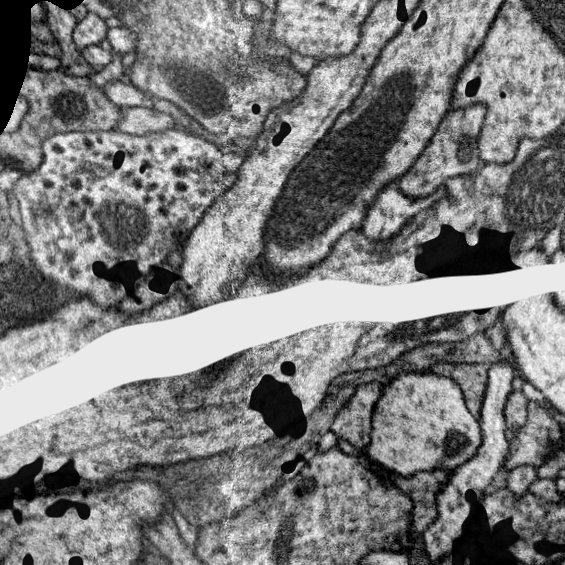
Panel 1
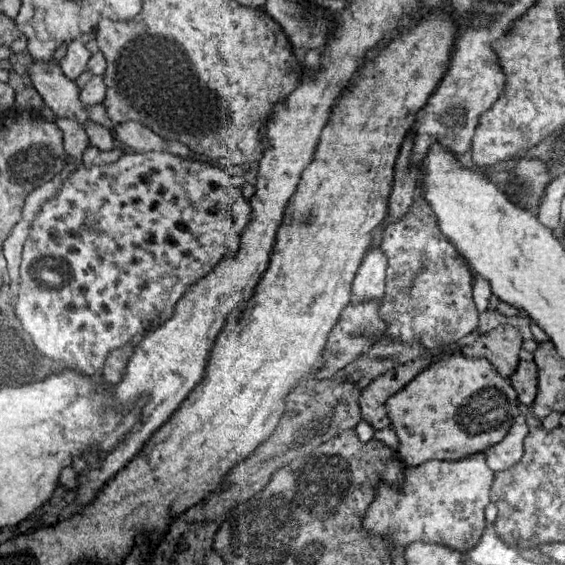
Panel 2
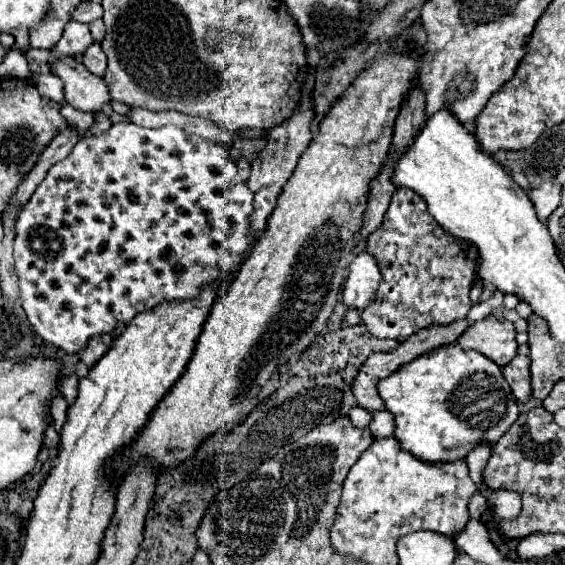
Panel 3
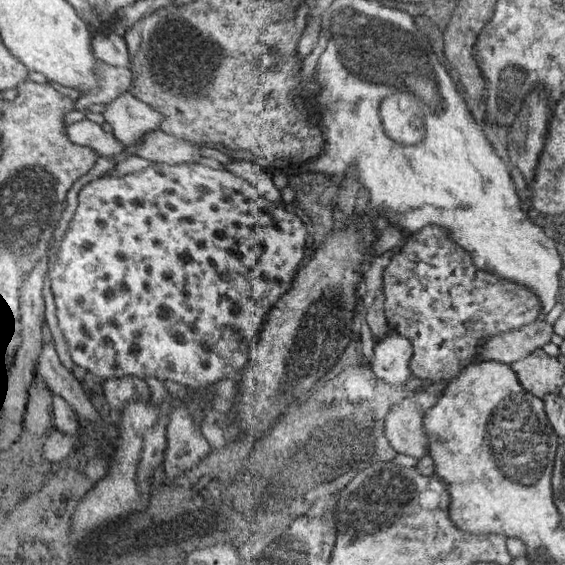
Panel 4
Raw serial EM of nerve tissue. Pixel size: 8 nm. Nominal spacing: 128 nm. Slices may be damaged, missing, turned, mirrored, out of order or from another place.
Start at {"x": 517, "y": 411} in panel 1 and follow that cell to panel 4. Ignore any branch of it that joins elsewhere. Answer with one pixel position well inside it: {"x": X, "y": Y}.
{"x": 564, "y": 421}

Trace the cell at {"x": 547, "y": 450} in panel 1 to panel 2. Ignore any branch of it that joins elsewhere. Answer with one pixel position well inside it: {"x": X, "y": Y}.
{"x": 560, "y": 381}

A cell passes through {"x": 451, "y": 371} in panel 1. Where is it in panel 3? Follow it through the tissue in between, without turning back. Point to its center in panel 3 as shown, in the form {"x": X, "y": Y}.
{"x": 496, "y": 338}

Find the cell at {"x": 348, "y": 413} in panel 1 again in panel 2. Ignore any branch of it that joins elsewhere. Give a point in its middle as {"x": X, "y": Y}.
{"x": 374, "y": 398}

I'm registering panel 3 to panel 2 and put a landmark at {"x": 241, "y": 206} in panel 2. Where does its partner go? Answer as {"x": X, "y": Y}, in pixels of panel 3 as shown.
{"x": 236, "y": 185}

